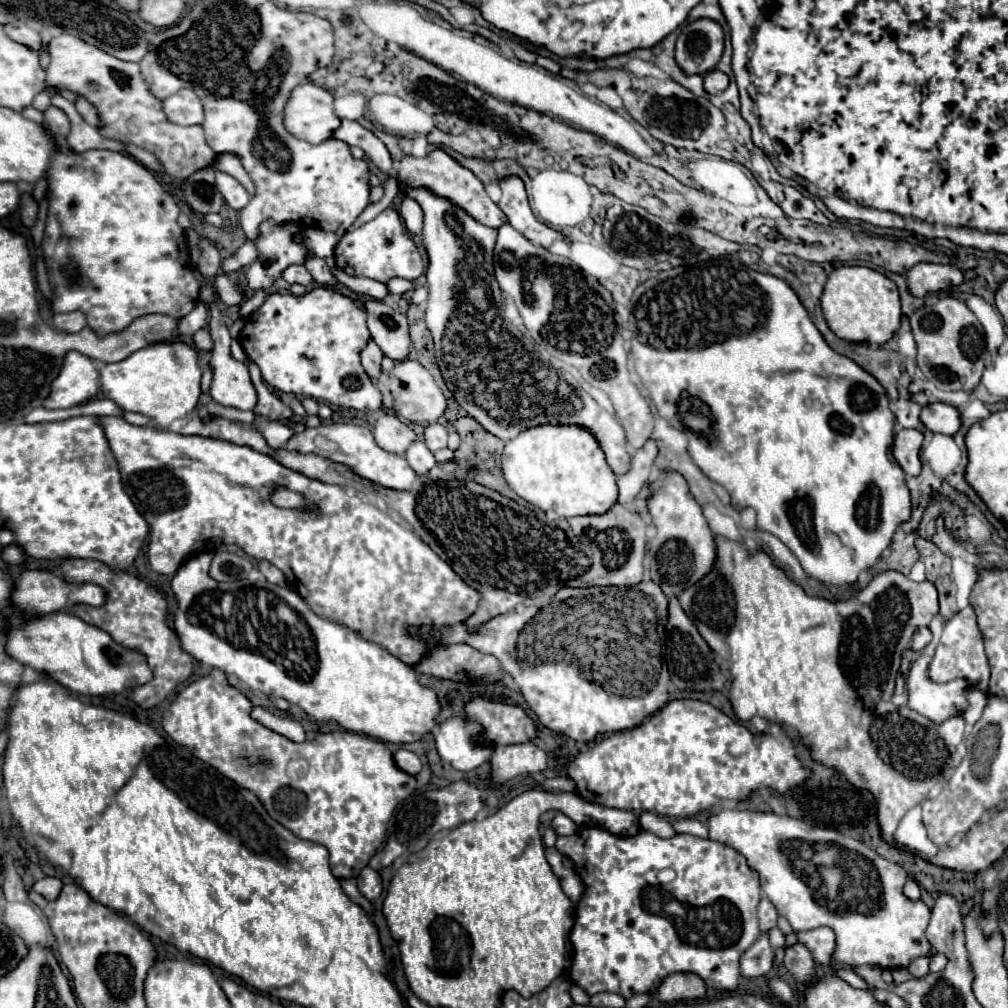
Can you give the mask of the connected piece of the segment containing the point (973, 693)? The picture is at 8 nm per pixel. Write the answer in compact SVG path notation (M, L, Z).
M972 687L970 693L968 693L968 701L970 701L970 707L968 707L968 711L962 713L962 717L964 717L964 721L966 721L968 725L974 725L974 723L980 719L982 711L984 711L984 707L986 707L988 697L986 697L984 691Z

